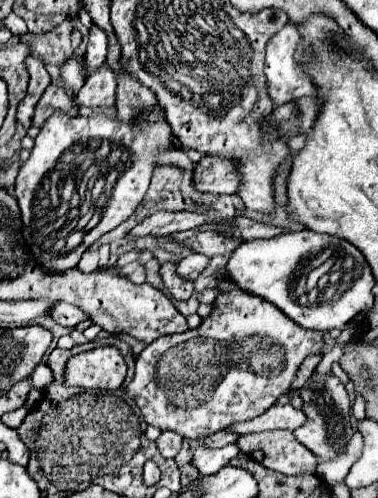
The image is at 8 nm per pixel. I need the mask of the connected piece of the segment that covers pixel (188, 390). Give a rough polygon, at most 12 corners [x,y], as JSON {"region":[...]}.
{"region":[[225,274],[199,328],[157,338],[125,388],[203,440],[261,416],[323,348]]}

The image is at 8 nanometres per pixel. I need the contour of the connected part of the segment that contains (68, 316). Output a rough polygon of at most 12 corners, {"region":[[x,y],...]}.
{"region":[[55,302],[51,316],[57,324],[73,328],[89,318],[67,302]]}

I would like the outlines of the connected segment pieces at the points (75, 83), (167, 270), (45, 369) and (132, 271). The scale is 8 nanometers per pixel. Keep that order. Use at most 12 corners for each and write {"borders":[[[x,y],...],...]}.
{"borders":[[[67,60],[61,70],[77,94],[83,86],[83,62]],[[163,264],[161,276],[175,300],[193,294],[193,282],[175,274],[175,264]],[[39,364],[29,380],[35,388],[45,390],[53,382],[47,364]],[[138,261],[116,267],[115,272],[134,284],[145,282],[145,268]]]}

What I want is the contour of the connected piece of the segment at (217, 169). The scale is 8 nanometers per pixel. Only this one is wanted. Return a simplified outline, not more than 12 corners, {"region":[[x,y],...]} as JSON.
{"region":[[205,156],[193,170],[193,188],[235,194],[239,174],[231,160]]}

